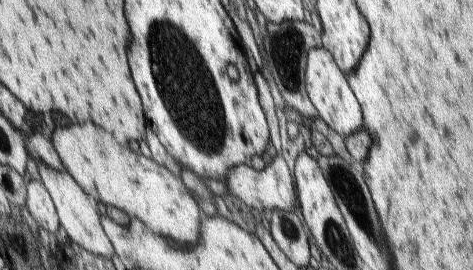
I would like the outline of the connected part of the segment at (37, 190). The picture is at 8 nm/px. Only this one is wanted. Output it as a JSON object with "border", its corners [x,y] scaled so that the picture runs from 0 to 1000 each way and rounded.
{"border":[[[61,663],[59,685],[59,774],[78,819],[76,830],[104,856],[112,874],[129,848],[131,833],[131,811],[116,741],[91,667]]]}

